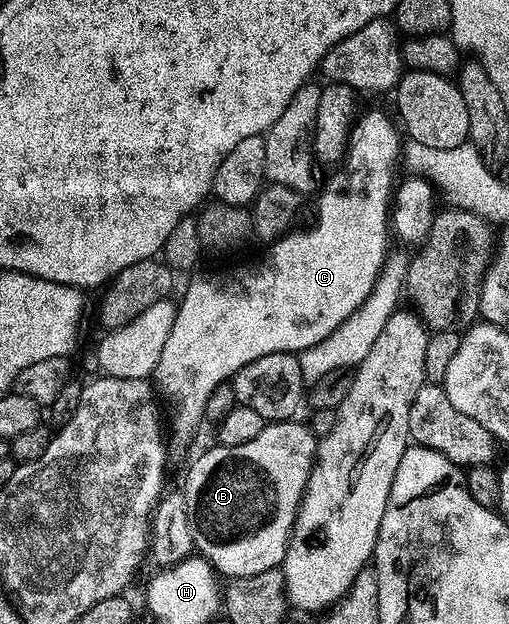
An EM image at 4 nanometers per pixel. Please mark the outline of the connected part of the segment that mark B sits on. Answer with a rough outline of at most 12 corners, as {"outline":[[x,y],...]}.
{"outline":[[298,419],[200,454],[180,489],[223,578],[281,566],[318,442]]}

